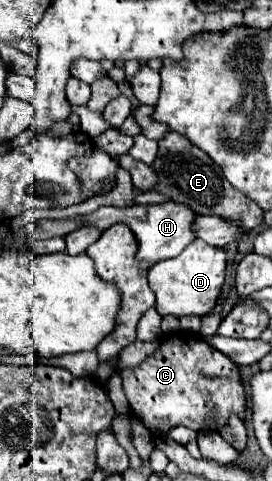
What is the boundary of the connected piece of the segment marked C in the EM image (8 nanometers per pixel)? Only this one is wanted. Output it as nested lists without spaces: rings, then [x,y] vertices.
[[[169,337],[139,367],[125,369],[121,377],[131,413],[151,433],[167,435],[179,425],[193,431],[217,431],[227,423],[231,413],[245,419],[247,397],[239,367],[227,355],[207,345],[203,337]]]

